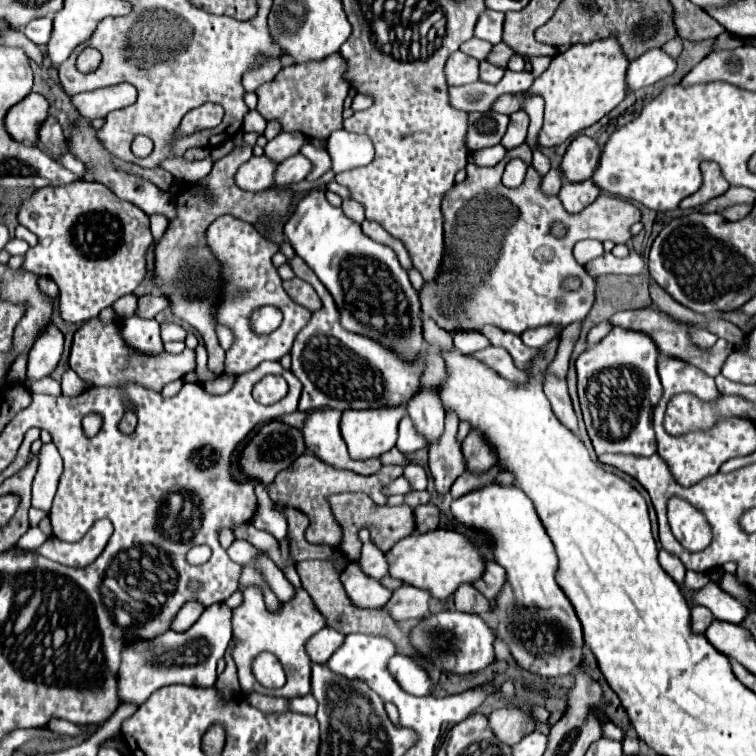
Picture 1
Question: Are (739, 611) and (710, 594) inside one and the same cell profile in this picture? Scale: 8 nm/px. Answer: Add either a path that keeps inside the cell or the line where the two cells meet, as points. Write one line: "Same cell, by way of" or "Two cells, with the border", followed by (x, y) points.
Same cell, by way of (712, 603)

